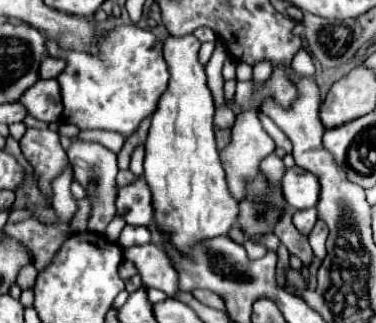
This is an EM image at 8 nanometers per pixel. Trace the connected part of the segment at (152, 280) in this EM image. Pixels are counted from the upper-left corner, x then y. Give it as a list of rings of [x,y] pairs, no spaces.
[[[152,243],[128,247],[124,249],[124,257],[138,267],[138,273],[146,287],[160,289],[168,297],[174,297],[178,291],[178,273],[170,265],[162,247],[156,247]]]

